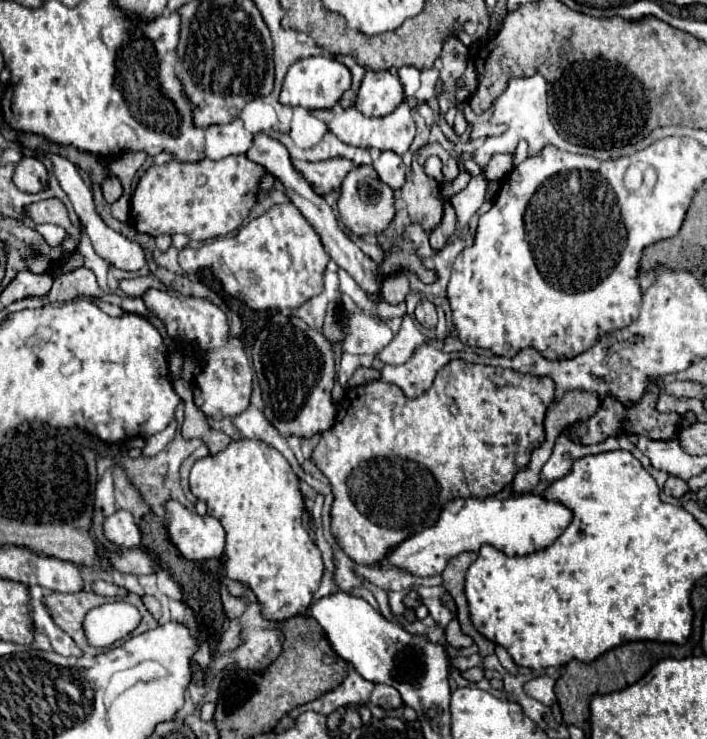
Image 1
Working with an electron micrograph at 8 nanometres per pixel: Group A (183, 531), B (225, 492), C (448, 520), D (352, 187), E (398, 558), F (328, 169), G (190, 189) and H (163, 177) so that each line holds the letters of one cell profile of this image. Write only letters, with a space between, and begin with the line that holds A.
A
B
C E
D
F
G H

